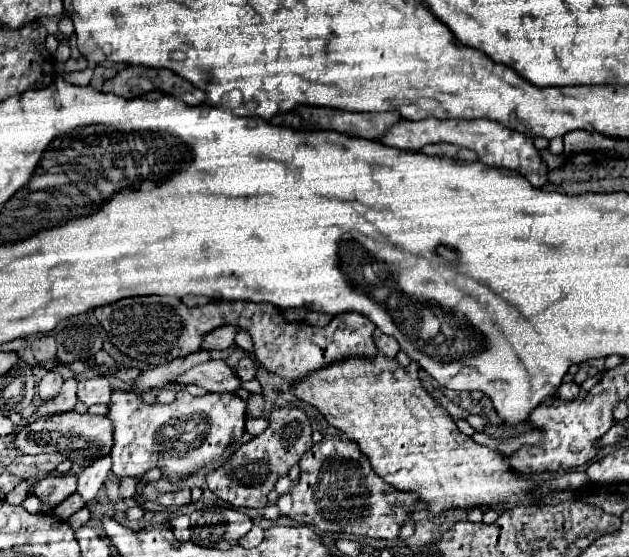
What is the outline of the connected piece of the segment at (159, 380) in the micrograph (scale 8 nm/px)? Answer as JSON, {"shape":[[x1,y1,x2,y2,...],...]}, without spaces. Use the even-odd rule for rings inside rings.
{"shape":[[198,351,198,353,188,355,186,359,174,359,174,361,170,361,170,363,158,365,158,367,152,369,152,371,142,371,142,375,134,381,132,393,134,393,134,395,142,395,144,391,160,389,160,387,172,383,178,375,182,375,182,371,188,371,188,369,192,369,194,365,204,363,204,361,208,361,208,359,210,359,210,353,208,353,208,351]]}

